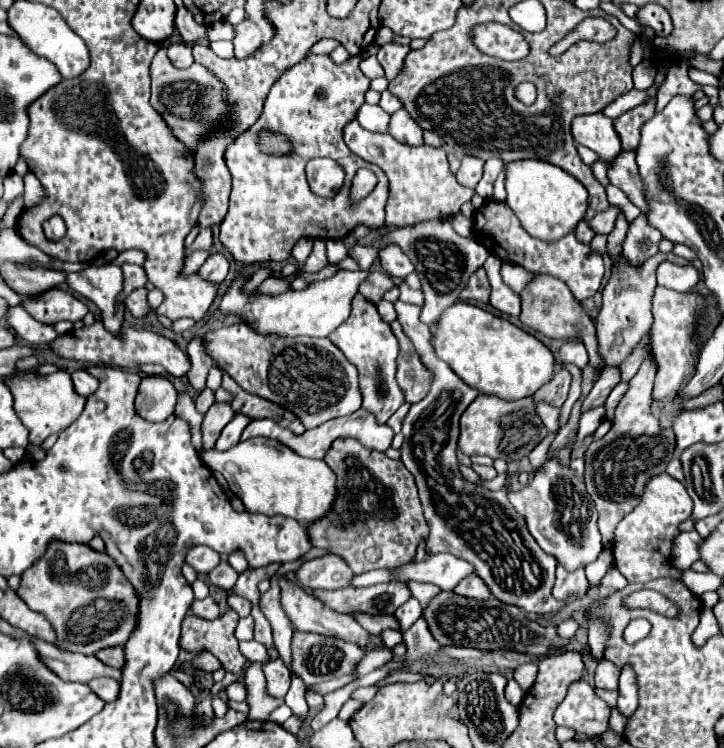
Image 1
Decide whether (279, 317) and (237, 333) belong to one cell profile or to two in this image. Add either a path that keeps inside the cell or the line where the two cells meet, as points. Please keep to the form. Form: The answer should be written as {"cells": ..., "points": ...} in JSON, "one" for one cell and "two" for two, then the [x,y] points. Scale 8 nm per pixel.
{"cells":"two","points":[[243,321],[245,321],[245,323],[248,323],[250,326],[253,326],[253,329],[256,329],[260,334],[275,335],[275,337],[328,337]]}

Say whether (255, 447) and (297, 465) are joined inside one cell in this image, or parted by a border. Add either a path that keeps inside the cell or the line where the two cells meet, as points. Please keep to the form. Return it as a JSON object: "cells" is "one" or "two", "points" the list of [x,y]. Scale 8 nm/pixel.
{"cells":"one","points":[[276,464]]}

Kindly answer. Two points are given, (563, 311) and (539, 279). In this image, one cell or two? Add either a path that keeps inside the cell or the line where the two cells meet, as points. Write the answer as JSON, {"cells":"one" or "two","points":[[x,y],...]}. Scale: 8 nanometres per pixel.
{"cells":"one","points":[[549,296]]}

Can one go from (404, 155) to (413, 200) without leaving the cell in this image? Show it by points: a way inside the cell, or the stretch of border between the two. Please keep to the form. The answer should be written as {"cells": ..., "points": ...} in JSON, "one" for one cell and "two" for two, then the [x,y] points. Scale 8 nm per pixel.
{"cells":"one","points":[[413,178]]}

